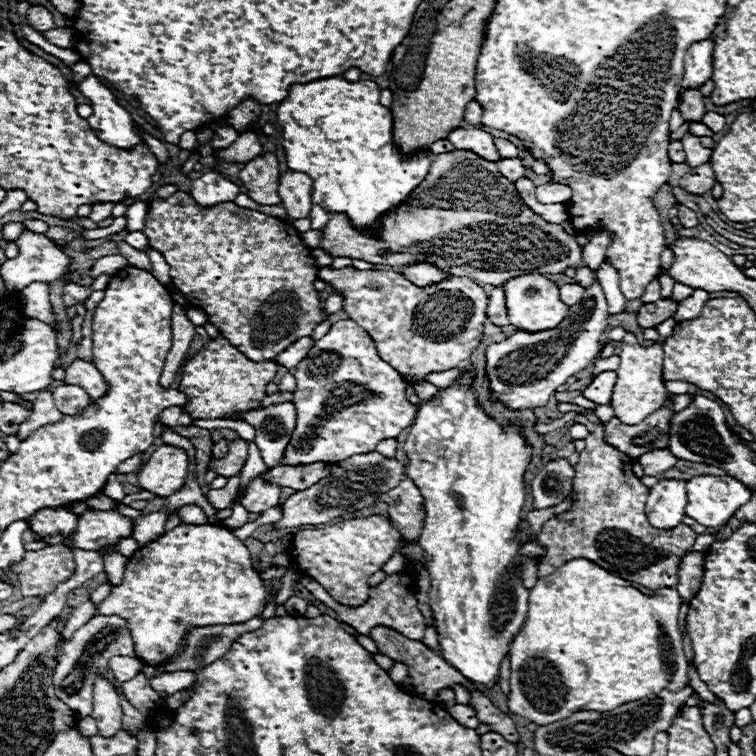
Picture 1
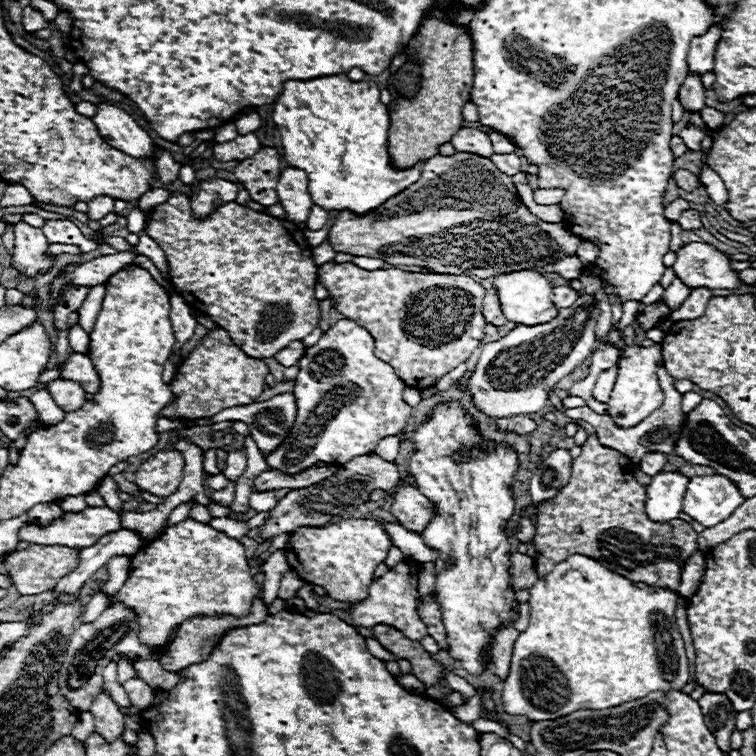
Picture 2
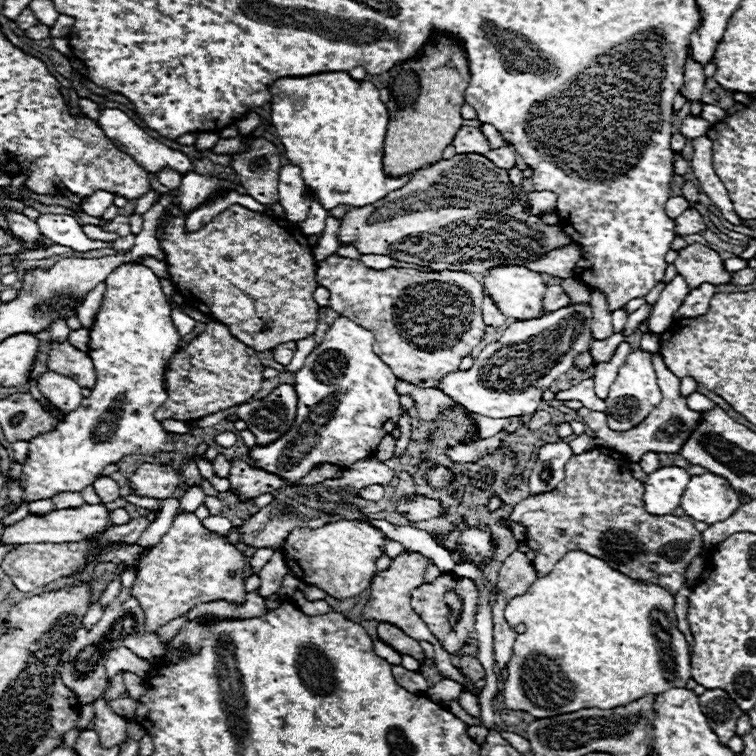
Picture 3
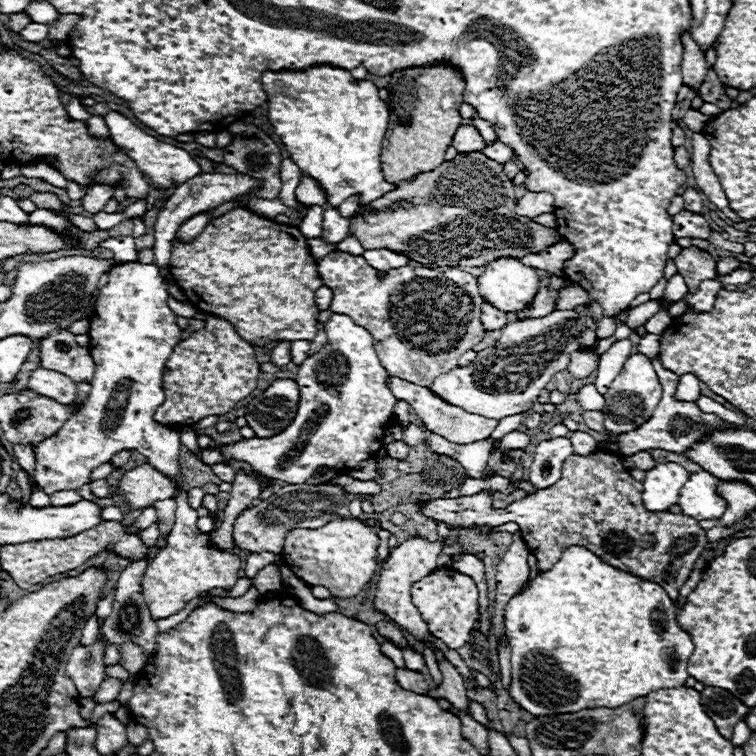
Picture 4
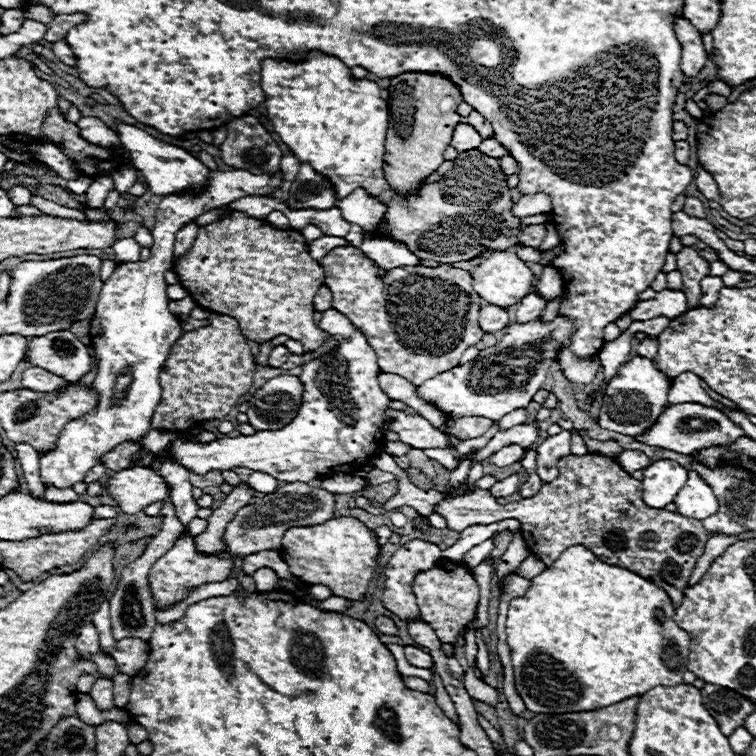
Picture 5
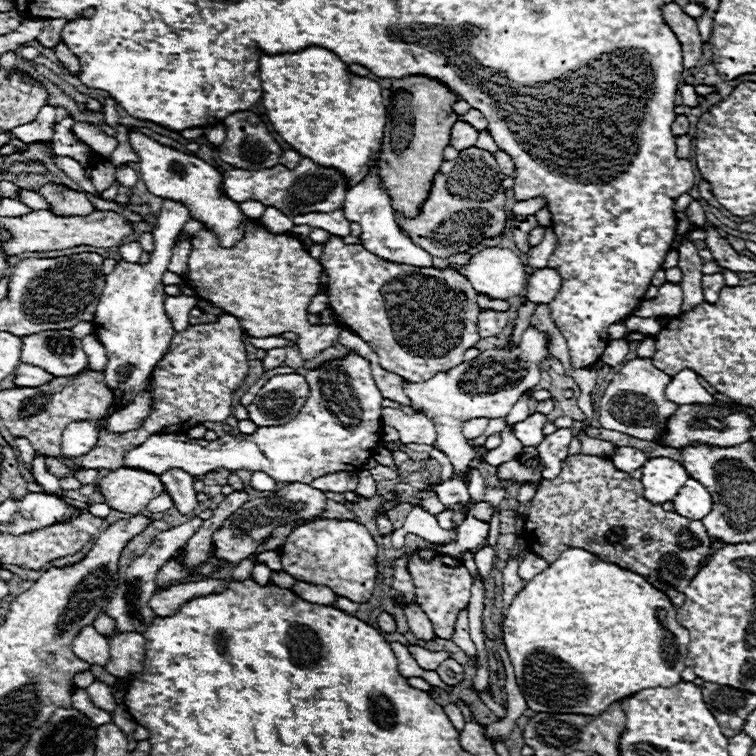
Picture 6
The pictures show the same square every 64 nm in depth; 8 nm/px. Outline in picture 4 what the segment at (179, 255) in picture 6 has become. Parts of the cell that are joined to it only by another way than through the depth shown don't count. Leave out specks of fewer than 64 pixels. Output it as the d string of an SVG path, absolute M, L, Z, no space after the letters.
M200 212L200 214L188 218L188 220L180 226L180 230L178 230L178 238L184 240L184 242L194 240L194 238L198 236L198 232L210 222L210 214L212 214L212 212Z

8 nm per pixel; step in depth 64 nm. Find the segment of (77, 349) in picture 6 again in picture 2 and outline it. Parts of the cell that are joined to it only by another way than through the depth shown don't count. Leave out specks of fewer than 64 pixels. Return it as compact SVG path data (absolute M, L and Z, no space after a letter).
M72 352L66 364L62 366L62 376L64 380L78 382L88 394L96 394L100 390L100 376L86 354Z

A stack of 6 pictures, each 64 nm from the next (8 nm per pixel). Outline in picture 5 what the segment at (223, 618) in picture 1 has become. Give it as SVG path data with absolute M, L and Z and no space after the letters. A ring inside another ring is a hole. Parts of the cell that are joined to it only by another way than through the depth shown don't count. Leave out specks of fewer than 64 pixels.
M246 170L212 172L202 192L196 194L192 190L186 190L162 198L156 212L156 224L152 228L152 256L146 262L123 262L116 266L112 276L102 286L94 318L90 320L90 338L98 358L98 374L92 384L98 394L98 406L86 416L70 420L62 428L54 448L50 452L40 452L42 484L54 488L72 488L74 484L84 482L84 476L92 470L92 466L96 466L106 452L114 450L114 446L138 440L142 450L154 454L152 468L160 476L164 476L166 484L170 486L170 498L176 508L178 520L188 526L188 522L196 518L198 504L192 498L192 484L188 480L190 474L168 454L168 446L178 434L150 428L152 414L156 410L156 404L160 404L162 396L160 370L174 342L182 334L182 324L168 310L170 298L166 294L168 284L164 282L164 272L172 268L174 234L184 224L188 224L202 212L224 206L244 196L272 196L276 190L280 190L280 184L282 172L272 178L262 174L250 174ZM180 536L176 538L174 546L162 556L158 558L158 562L150 568L148 574L148 588L152 590L152 602L158 610L168 610L170 606L182 602L192 588L200 586L200 584L210 584L210 582L224 582L228 578L232 578L234 570L234 560L232 558L222 558L216 554L202 554L196 550L194 544L194 536Z

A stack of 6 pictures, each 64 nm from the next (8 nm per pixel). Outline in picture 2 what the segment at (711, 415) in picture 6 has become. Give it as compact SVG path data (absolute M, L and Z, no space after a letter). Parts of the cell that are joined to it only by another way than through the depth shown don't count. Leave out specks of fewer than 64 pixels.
M662 366L660 372L658 372L658 380L660 380L660 386L662 386L662 390L664 390L664 402L662 402L662 406L660 406L656 412L652 412L646 420L642 420L640 424L636 424L636 426L632 426L632 428L620 428L620 426L614 422L612 416L600 416L600 414L596 414L594 410L590 410L588 406L584 406L584 408L568 408L564 414L566 414L568 418L572 418L574 422L576 422L576 420L586 420L586 422L590 422L590 424L594 426L594 430L598 432L598 438L600 438L600 442L602 442L604 446L614 448L614 450L626 454L634 464L638 464L638 460L640 460L644 454L648 454L648 452L672 454L672 452L674 452L674 444L676 444L676 436L678 436L678 432L680 432L680 428L682 428L682 420L684 420L684 412L680 410L682 394L676 392L676 388L674 388L674 378L670 378L670 376L666 374L664 366Z

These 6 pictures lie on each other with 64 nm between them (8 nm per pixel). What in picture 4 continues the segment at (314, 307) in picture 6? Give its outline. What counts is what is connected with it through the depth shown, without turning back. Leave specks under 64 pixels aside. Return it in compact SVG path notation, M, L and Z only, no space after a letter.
M322 286L322 288L318 288L316 290L316 304L318 304L318 308L320 310L326 310L326 308L330 308L330 300L332 300L332 290L330 288L326 288L326 286Z

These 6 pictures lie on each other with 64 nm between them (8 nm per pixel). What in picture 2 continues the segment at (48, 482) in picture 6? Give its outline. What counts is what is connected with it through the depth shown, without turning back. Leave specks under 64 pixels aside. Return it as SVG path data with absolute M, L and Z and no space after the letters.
M68 496L68 500L62 500L58 506L60 506L64 512L80 512L80 510L84 510L88 504L84 502L82 496Z

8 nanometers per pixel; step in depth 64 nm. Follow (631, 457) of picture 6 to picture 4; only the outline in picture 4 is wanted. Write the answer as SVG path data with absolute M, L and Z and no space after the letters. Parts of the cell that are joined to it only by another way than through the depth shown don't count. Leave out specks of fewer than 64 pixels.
M638 452L632 458L624 458L626 468L640 468L640 470L652 470L656 466L654 458L648 452Z

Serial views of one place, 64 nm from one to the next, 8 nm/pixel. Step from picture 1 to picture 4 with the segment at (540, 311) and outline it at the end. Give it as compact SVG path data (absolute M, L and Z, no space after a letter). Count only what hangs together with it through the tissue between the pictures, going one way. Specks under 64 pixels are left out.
M500 258L488 264L484 268L484 274L478 278L478 284L480 284L480 294L484 296L484 300L494 304L502 312L516 312L516 314L528 308L540 290L540 278L536 270L512 258Z

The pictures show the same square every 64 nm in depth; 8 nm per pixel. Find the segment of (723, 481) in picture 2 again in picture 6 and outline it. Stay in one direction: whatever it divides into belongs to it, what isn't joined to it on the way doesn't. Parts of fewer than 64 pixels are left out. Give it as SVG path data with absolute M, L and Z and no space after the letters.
M688 478L684 488L680 488L680 492L676 494L676 500L672 502L674 502L676 514L692 520L702 520L712 512L712 506L714 506L712 494L704 488L704 484L700 484L694 478Z

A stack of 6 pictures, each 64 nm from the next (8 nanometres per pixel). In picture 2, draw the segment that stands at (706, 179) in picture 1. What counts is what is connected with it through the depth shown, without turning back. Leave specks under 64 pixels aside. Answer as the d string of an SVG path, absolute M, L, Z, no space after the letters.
M678 170L674 178L676 178L676 184L678 184L682 190L686 190L686 192L694 192L696 188L702 188L702 182L700 182L698 174L692 174L692 172L688 172L688 170Z

